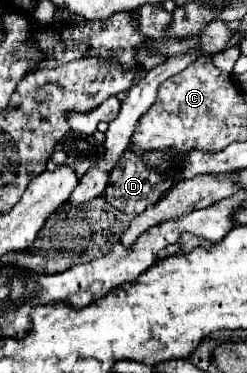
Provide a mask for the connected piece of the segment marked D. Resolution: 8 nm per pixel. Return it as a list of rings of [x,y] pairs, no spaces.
[[[126,151],[120,157],[120,161],[116,163],[116,169],[112,169],[110,173],[108,189],[104,191],[104,199],[118,211],[140,215],[148,205],[158,203],[164,197],[164,193],[168,193],[168,189],[172,187],[174,187],[172,181],[164,181],[164,177],[160,177],[160,173],[156,173],[154,167],[144,165],[140,157],[136,157],[132,151]]]

